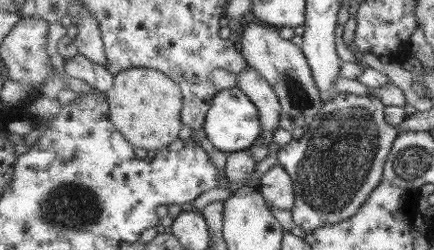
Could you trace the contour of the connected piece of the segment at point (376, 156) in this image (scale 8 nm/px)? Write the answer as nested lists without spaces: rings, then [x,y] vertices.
[[[334,93],[328,98],[309,130],[301,140],[293,140],[277,153],[275,164],[279,164],[293,177],[295,183],[295,206],[293,211],[295,225],[304,232],[312,232],[321,226],[328,226],[354,217],[371,193],[378,188],[384,178],[387,164],[400,130],[387,122],[386,106],[379,97],[356,95],[353,93]]]

